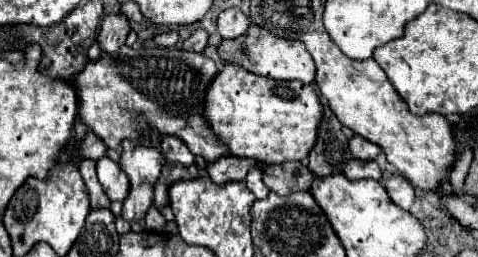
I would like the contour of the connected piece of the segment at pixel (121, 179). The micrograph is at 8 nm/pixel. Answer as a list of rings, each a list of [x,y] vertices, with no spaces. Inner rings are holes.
[[[99,158],[97,160],[97,176],[99,182],[105,190],[105,194],[109,196],[109,200],[125,200],[127,192],[129,192],[129,178],[127,174],[119,168],[117,162],[113,162],[111,158]]]

